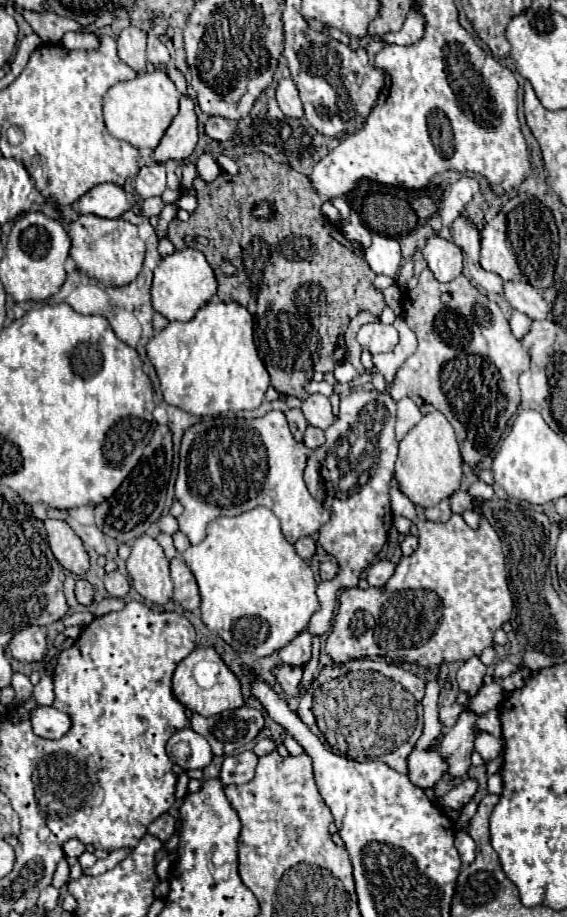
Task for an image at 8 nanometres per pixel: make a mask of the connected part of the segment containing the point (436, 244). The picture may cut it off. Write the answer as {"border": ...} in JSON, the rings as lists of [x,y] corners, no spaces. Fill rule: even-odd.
{"border":[[[434,234],[426,240],[422,254],[428,268],[440,282],[450,282],[462,274],[462,250],[454,242]]]}

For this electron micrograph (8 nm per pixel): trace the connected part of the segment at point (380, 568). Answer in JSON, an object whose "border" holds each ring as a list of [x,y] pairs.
{"border":[[[378,560],[378,562],[374,562],[374,564],[368,568],[366,580],[368,580],[370,586],[382,588],[392,574],[394,574],[394,564],[388,562],[388,560]]]}

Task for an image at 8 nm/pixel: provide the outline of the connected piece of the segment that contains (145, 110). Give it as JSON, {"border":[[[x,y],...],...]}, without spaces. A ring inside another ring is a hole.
{"border":[[[160,68],[154,72],[142,72],[134,80],[120,82],[112,86],[104,96],[104,120],[108,132],[124,142],[130,142],[134,148],[154,150],[160,144],[166,128],[172,124],[178,114],[178,90],[168,74]]]}

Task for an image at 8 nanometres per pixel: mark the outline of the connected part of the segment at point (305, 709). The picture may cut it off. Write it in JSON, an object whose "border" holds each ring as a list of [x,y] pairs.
{"border":[[[310,686],[310,690],[302,696],[302,700],[300,700],[300,706],[298,706],[298,710],[296,710],[296,714],[300,716],[300,720],[322,740],[322,742],[326,742],[326,738],[324,738],[324,734],[320,732],[320,728],[318,728],[318,724],[316,724],[316,716],[314,716],[314,686]]]}

